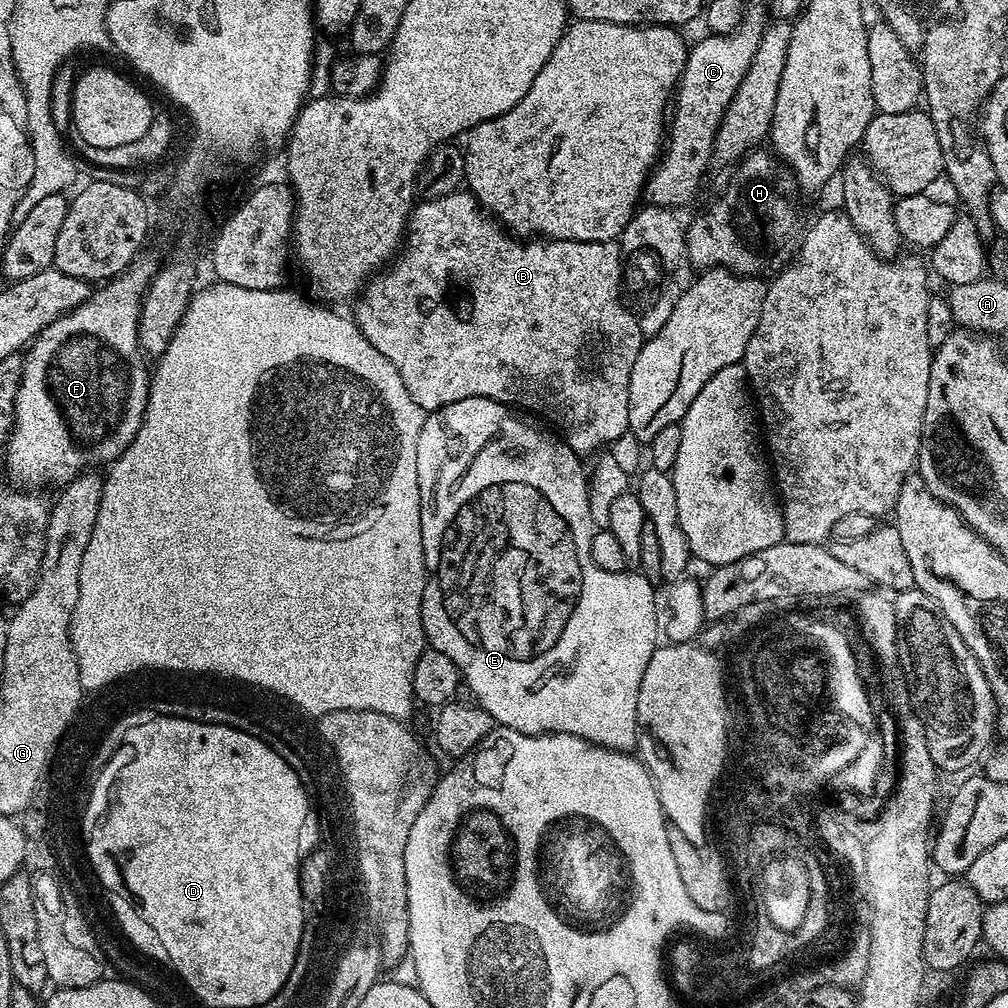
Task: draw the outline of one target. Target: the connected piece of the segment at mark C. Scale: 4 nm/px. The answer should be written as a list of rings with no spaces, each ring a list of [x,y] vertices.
[[[749,3],[744,10],[744,18],[740,25],[727,34],[708,34],[705,40],[700,40],[689,47],[684,72],[680,76],[680,83],[676,85],[674,93],[674,107],[670,112],[670,123],[666,128],[666,143],[662,148],[662,155],[655,168],[652,169],[648,182],[644,186],[644,196],[649,205],[680,210],[683,204],[688,204],[696,196],[700,183],[704,180],[704,171],[708,163],[713,163],[712,147],[714,138],[718,134],[718,126],[734,98],[750,64],[754,62],[754,54],[758,51],[758,42],[762,42],[762,34],[770,20],[767,7]]]

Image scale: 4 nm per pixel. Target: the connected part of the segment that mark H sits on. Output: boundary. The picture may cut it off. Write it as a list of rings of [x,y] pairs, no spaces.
[[[753,150],[744,157],[743,160],[739,161],[735,165],[732,177],[728,180],[728,185],[720,192],[720,197],[705,210],[701,216],[696,216],[692,220],[692,225],[689,223],[687,225],[687,259],[693,260],[696,264],[704,264],[700,266],[720,266],[727,268],[730,272],[736,272],[739,276],[754,276],[757,278],[767,277],[769,274],[775,274],[785,267],[796,256],[798,252],[798,241],[802,236],[802,226],[800,230],[800,196],[801,193],[798,191],[798,185],[796,182],[796,177],[788,171],[787,167],[783,163],[778,162],[777,157],[773,155],[771,151],[765,150],[765,152],[760,152],[761,150]]]

